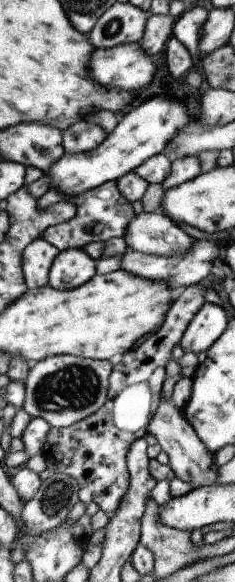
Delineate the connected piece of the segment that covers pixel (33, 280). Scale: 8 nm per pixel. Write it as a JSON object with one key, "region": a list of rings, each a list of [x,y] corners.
{"region":[[[41,237],[33,239],[21,255],[21,272],[28,290],[47,285],[47,273],[59,251]]]}

